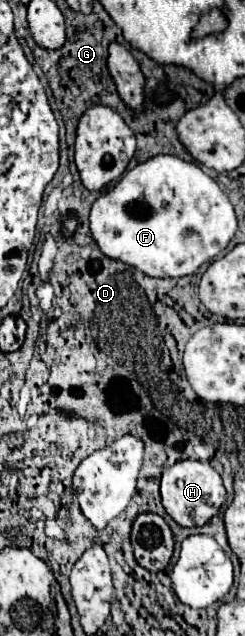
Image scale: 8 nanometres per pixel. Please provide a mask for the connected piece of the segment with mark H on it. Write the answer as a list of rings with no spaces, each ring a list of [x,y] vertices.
[[[181,460],[163,472],[161,500],[163,500],[167,514],[179,526],[203,526],[219,512],[219,508],[225,502],[225,496],[227,496],[227,492],[225,492],[225,486],[223,486],[219,472],[205,462]]]

